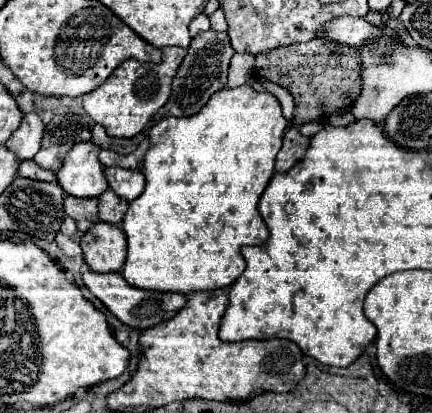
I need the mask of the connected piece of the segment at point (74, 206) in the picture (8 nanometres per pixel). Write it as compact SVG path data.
M66 195L64 211L76 221L82 233L98 223L98 201L96 199L78 199L78 197Z

